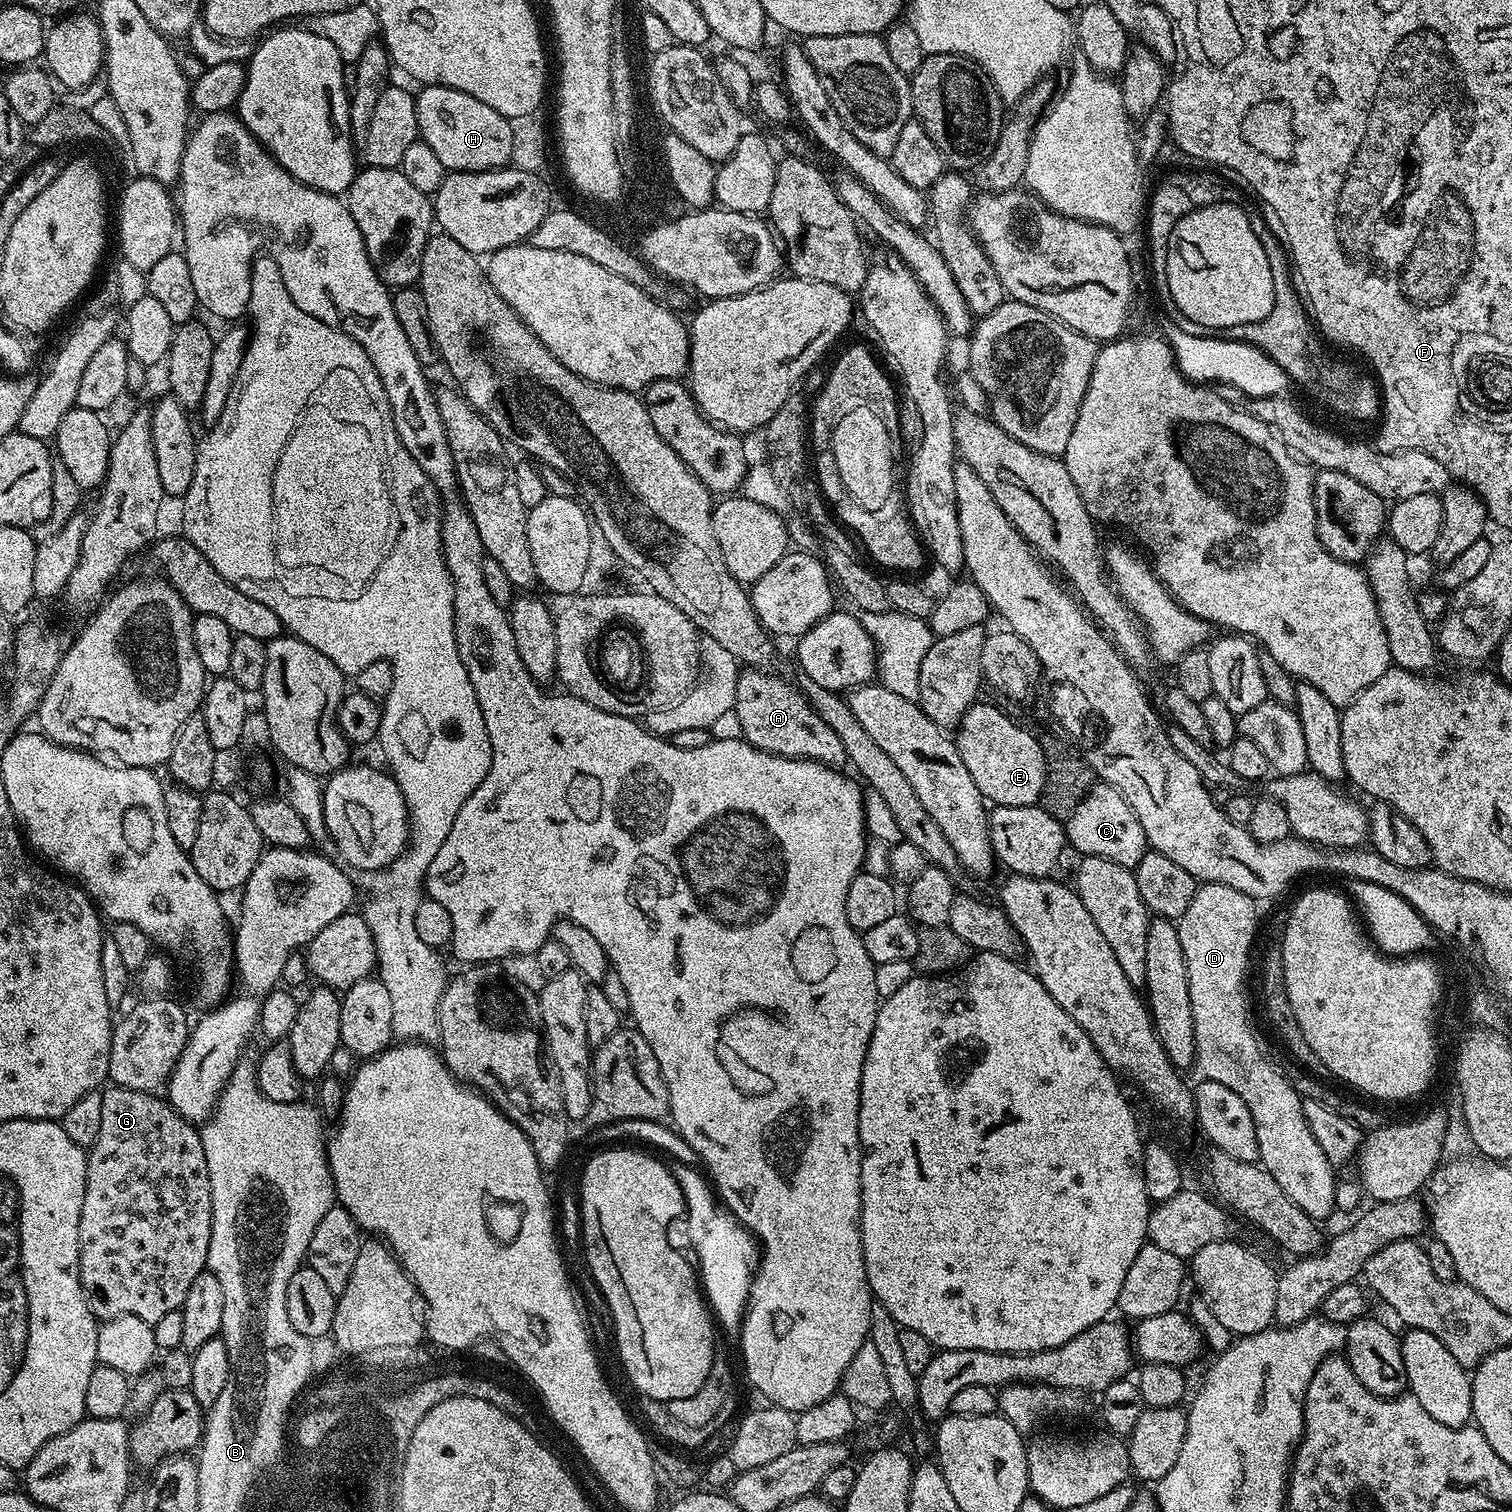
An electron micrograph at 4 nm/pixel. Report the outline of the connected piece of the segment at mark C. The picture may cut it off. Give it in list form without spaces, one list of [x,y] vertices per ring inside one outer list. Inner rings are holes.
[[[1103,782],[1093,783],[1086,798],[1078,802],[1074,814],[1066,821],[1066,840],[1071,847],[1073,844],[1080,851],[1081,857],[1110,858],[1110,862],[1118,862],[1133,870],[1142,862],[1145,852],[1149,851],[1142,822],[1138,822],[1130,802],[1122,798],[1118,789]]]

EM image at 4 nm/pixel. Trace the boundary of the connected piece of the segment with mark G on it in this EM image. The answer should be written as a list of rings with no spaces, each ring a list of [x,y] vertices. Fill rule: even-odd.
[[[115,1086],[105,1087],[102,1091],[102,1127],[98,1129],[98,1138],[87,1149],[86,1190],[82,1198],[82,1214],[78,1222],[78,1242],[80,1243],[80,1285],[86,1302],[97,1321],[113,1320],[119,1316],[142,1318],[153,1325],[165,1314],[179,1312],[190,1294],[190,1285],[194,1278],[205,1271],[210,1250],[210,1226],[212,1225],[212,1199],[210,1198],[210,1174],[206,1170],[206,1154],[202,1150],[200,1134],[195,1123],[182,1119],[172,1109],[167,1099],[150,1092],[126,1090]]]

